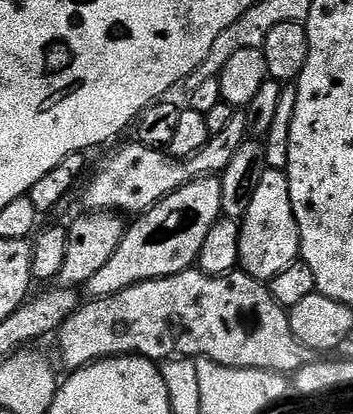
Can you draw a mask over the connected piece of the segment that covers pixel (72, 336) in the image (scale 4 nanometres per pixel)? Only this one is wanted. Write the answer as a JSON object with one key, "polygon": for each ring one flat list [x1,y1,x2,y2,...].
{"polygon":[[197,269,181,271,172,277,134,283,120,293,94,297,89,301,91,303,83,302,77,313,68,317,56,332,58,351,70,369,87,367,99,359,115,355,142,355,155,361,174,356,201,357,225,367,295,373,316,359,315,352,296,341,287,308,274,300,269,286,241,269,229,271,227,275,205,275]]}

